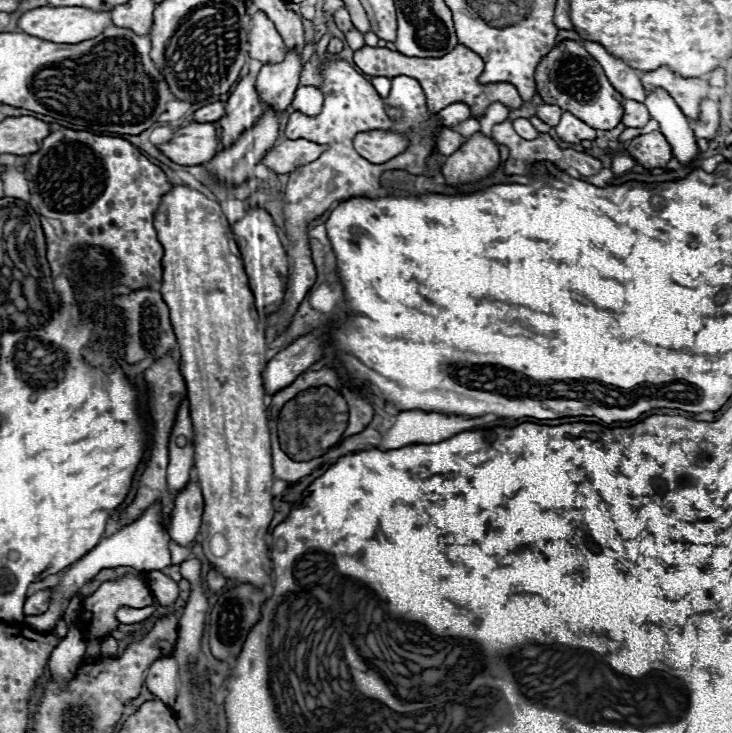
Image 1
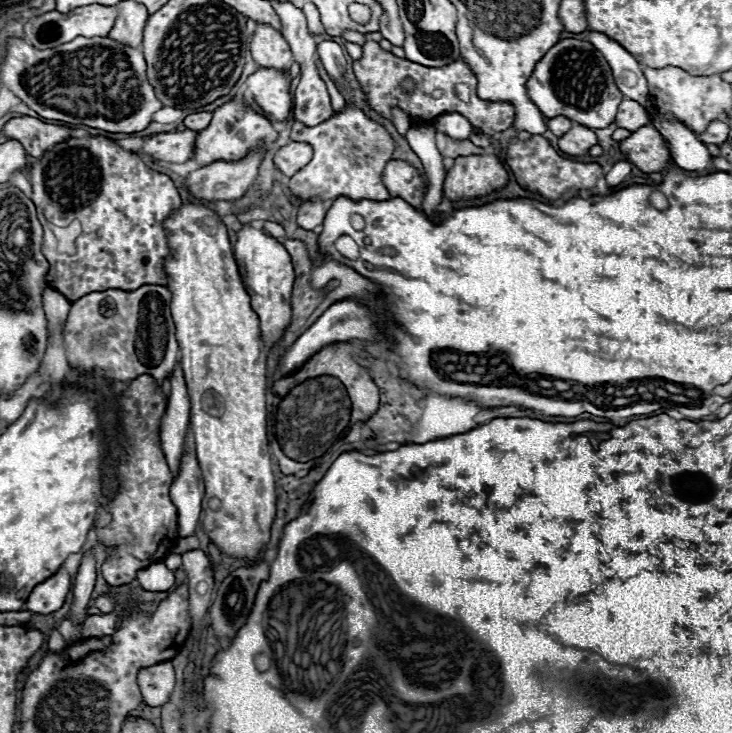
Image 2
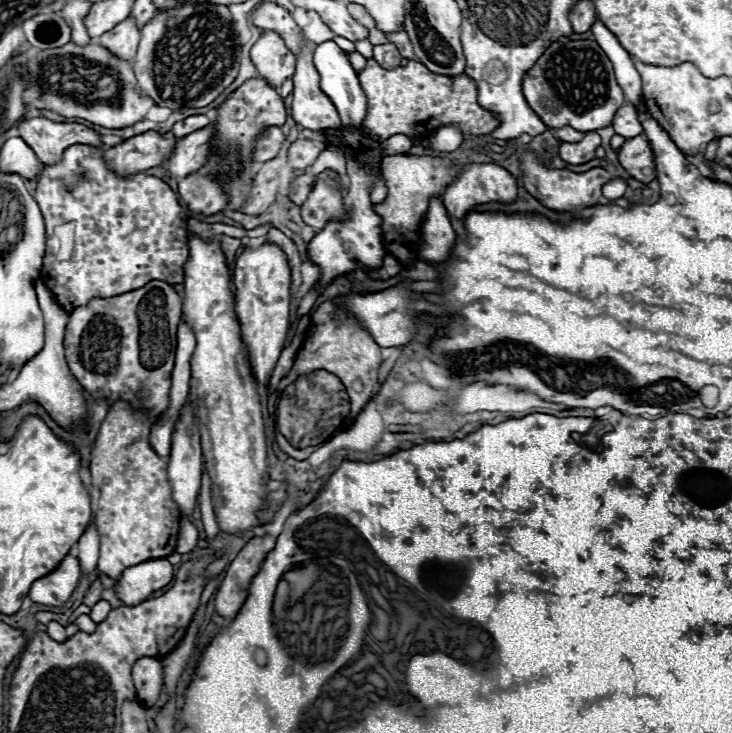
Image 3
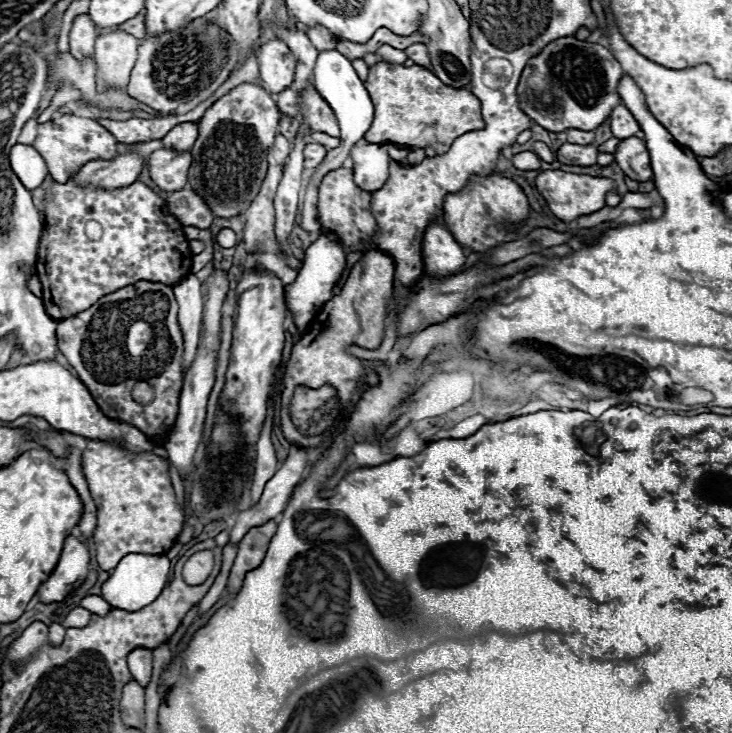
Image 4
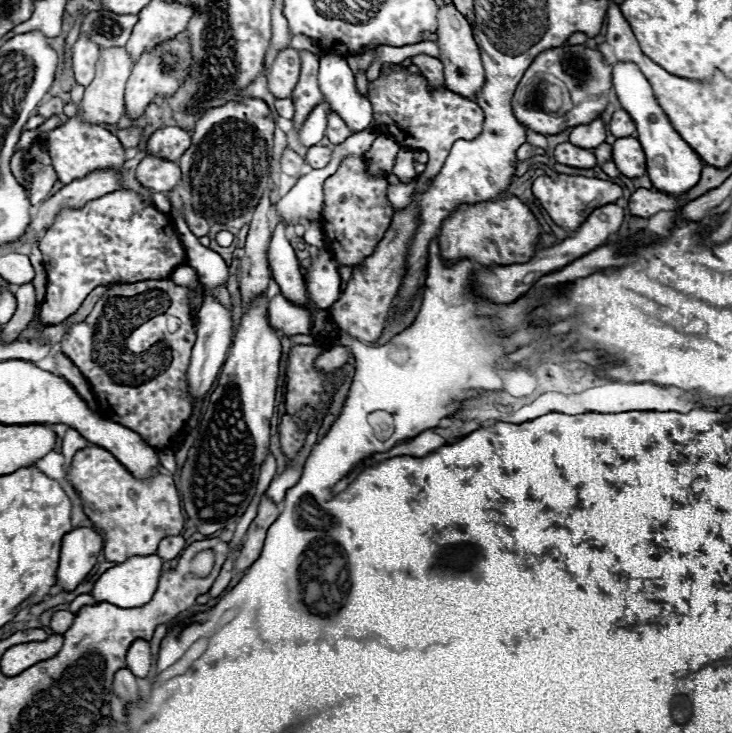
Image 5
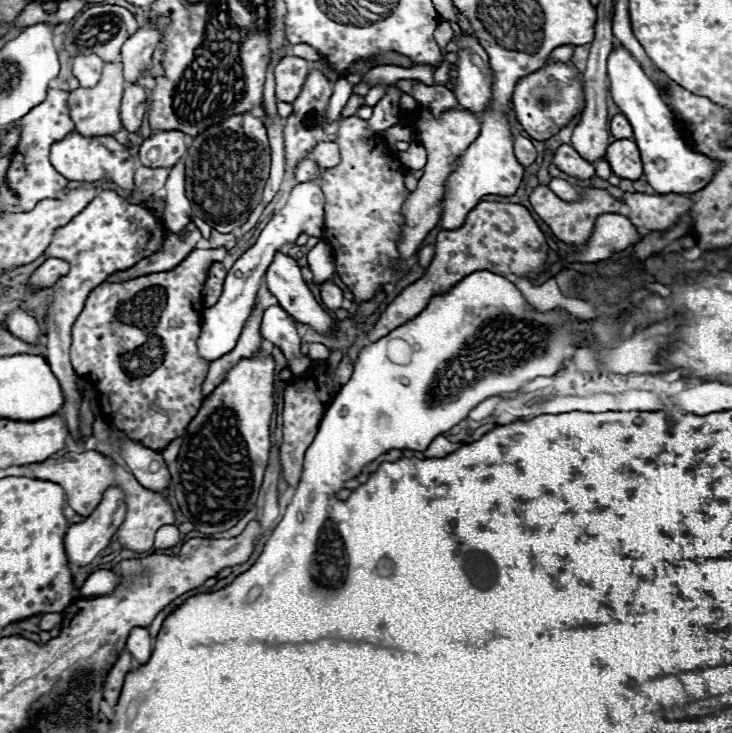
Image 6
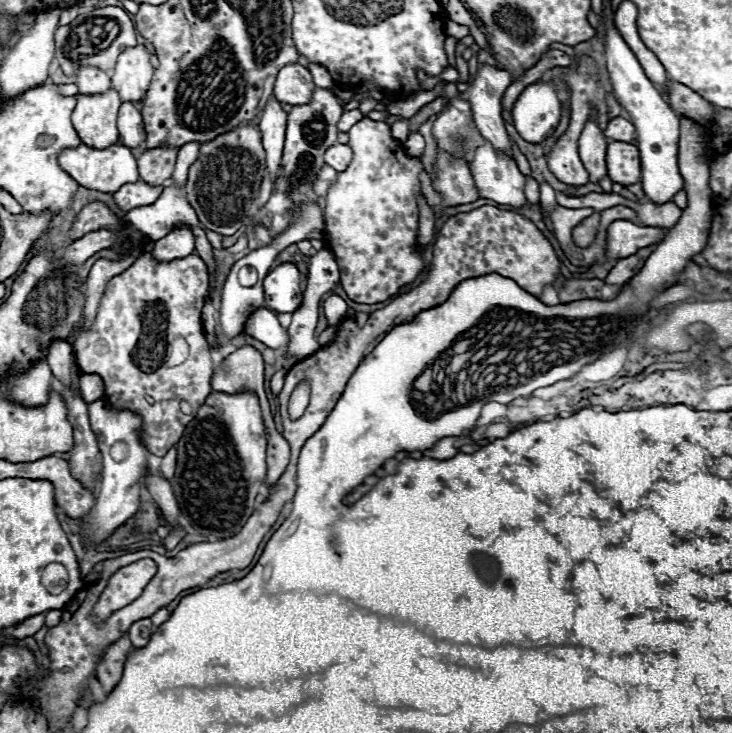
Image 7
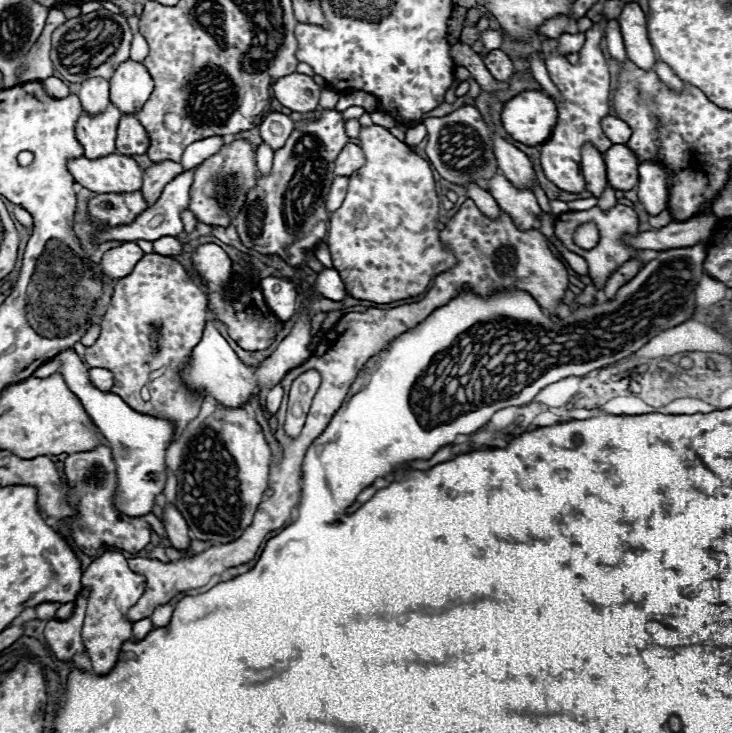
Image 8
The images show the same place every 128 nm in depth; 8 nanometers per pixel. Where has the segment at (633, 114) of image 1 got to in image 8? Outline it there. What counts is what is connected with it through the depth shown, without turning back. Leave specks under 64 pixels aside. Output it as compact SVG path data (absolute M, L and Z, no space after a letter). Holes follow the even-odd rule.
M606 116L602 120L602 130L612 140L612 144L626 144L632 134L628 124L624 124L624 120L620 120L616 116Z

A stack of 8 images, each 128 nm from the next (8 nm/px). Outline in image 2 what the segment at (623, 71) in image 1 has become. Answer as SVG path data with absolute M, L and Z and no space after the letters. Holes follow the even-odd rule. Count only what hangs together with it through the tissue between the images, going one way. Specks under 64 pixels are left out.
M590 32L588 40L608 60L608 64L612 68L612 74L614 74L614 80L616 80L616 86L620 88L620 92L624 96L628 96L630 100L636 100L638 104L648 106L650 104L648 84L646 84L646 78L640 72L640 64L634 60L634 56L630 52L626 52L614 40L604 36L602 32Z

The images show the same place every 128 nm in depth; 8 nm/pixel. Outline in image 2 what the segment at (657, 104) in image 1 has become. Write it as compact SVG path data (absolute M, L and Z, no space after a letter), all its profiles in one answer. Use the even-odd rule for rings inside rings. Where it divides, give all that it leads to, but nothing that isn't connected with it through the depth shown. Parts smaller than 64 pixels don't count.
M654 114L652 124L666 138L670 156L678 168L698 170L706 174L714 172L712 156L708 154L706 144L702 144L686 124L680 124L680 120L672 120L660 114Z

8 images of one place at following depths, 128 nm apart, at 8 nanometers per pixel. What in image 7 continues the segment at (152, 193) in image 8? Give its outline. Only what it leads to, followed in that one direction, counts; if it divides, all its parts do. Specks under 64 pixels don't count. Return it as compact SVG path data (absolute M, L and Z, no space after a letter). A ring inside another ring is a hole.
M164 144L160 148L146 150L138 158L140 178L144 182L148 182L148 184L162 184L162 182L166 182L172 176L172 172L174 172L176 156L178 156L178 148L172 148L168 144Z

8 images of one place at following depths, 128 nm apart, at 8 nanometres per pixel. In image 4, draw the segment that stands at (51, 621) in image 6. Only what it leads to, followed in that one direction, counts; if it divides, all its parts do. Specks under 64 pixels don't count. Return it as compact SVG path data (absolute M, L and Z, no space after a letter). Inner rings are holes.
M76 608L76 610L72 610L72 612L64 618L62 626L64 626L64 628L84 628L84 626L88 624L90 616L92 616L92 614L90 614L88 610L84 610L84 608Z

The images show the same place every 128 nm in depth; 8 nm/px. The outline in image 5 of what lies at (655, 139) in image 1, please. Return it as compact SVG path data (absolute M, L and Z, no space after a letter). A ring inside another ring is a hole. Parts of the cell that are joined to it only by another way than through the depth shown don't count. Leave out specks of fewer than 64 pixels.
M632 136L616 138L612 144L612 160L618 170L628 178L640 178L646 174L646 158L640 142Z

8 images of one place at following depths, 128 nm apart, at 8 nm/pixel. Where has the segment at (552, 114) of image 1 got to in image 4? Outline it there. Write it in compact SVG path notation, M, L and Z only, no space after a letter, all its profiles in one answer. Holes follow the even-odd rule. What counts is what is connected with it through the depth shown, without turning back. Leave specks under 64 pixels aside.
M566 130L568 142L570 144L592 144L594 142L594 132L584 132L584 130Z

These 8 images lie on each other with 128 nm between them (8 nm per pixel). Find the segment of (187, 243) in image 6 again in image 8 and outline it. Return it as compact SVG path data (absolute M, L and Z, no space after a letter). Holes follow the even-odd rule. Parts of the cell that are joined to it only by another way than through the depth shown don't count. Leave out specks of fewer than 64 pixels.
M164 236L164 240L154 242L154 252L162 256L178 256L182 254L182 242L176 236Z

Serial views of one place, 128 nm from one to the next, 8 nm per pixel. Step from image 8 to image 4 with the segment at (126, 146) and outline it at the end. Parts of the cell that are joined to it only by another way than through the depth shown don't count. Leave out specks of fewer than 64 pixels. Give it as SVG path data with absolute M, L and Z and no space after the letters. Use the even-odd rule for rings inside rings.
M196 18L184 28L142 38L138 60L130 76L128 94L158 112L174 112L180 104L204 94L228 62L228 32L208 18Z

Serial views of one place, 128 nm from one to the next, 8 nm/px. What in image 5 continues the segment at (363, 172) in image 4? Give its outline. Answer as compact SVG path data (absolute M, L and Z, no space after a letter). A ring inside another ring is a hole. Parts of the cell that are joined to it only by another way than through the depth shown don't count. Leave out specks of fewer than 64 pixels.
M380 134L368 152L364 152L364 162L368 164L368 172L372 172L372 176L384 176L388 178L396 160L400 146L396 144L396 140L392 140L386 134Z

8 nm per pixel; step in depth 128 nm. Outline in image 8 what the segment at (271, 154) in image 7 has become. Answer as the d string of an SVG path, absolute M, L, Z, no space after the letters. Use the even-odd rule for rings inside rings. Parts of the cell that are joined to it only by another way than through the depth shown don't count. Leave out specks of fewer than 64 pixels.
M270 112L268 116L264 116L264 120L260 124L260 136L276 152L284 146L292 128L294 128L294 122L286 114Z

